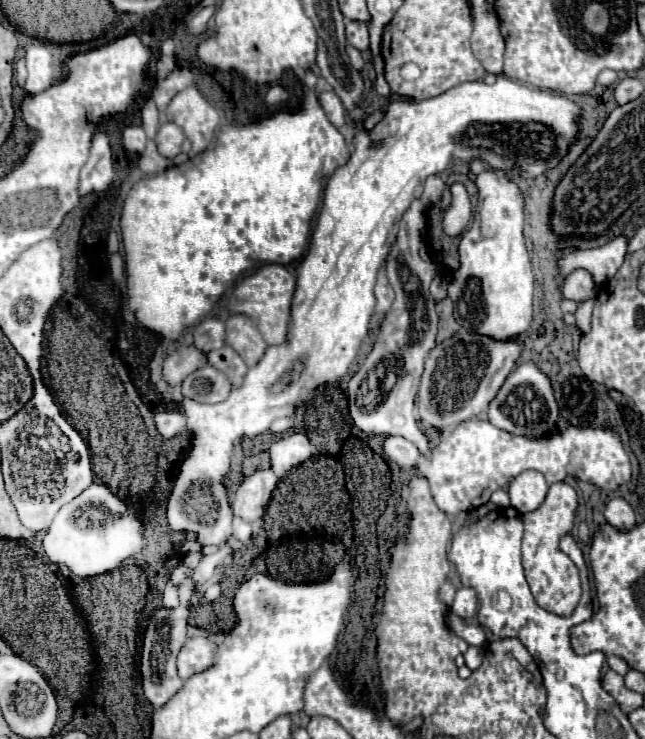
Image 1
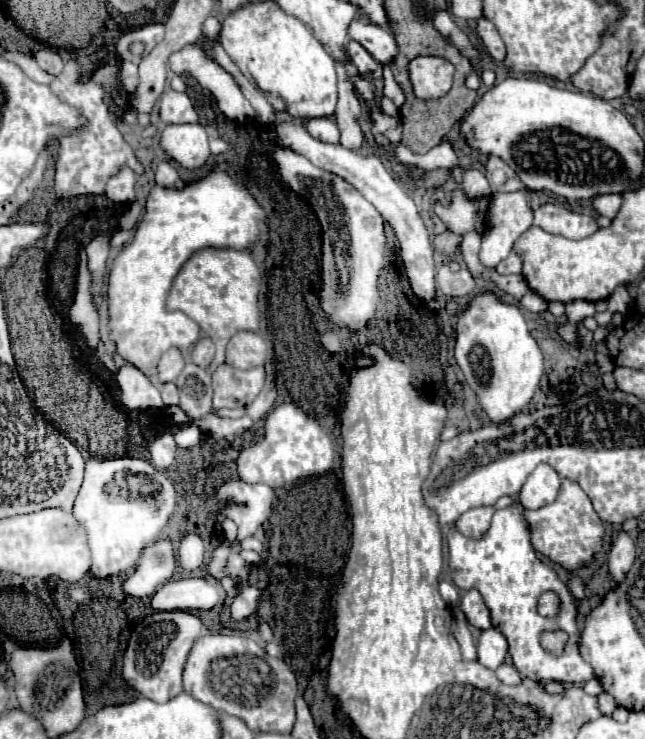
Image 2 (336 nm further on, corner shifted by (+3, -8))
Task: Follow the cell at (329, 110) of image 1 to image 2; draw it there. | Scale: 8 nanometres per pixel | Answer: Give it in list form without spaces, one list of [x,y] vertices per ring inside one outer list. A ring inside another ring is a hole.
[[[310,118],[306,124],[306,130],[310,136],[322,140],[322,142],[332,142],[336,144],[340,140],[340,130],[334,118]]]

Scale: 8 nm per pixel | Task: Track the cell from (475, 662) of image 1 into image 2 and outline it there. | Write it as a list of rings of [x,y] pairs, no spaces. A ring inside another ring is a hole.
[[[502,664],[498,670],[496,670],[496,676],[504,682],[504,684],[518,684],[520,682],[520,674],[514,666],[510,664]]]

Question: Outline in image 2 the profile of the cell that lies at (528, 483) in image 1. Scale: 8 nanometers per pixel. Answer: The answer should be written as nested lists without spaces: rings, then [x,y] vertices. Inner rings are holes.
[[[538,464],[536,470],[528,476],[526,484],[520,490],[518,502],[526,510],[538,510],[556,500],[560,488],[560,476],[548,464]]]

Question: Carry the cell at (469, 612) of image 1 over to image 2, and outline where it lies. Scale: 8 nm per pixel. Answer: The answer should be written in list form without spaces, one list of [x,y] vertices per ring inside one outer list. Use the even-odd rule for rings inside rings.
[[[468,590],[462,594],[460,602],[456,604],[456,608],[460,612],[464,612],[466,620],[474,626],[474,628],[480,628],[480,630],[486,630],[490,628],[490,612],[480,596],[478,590]]]

